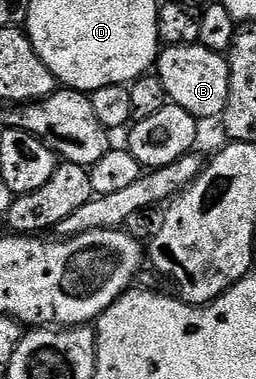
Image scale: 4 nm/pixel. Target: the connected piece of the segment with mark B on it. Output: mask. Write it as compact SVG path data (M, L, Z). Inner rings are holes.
M200 42L166 47L157 57L155 72L161 77L163 90L167 90L170 101L197 117L198 121L216 121L225 111L227 94L231 90L231 74L224 55L212 52Z

